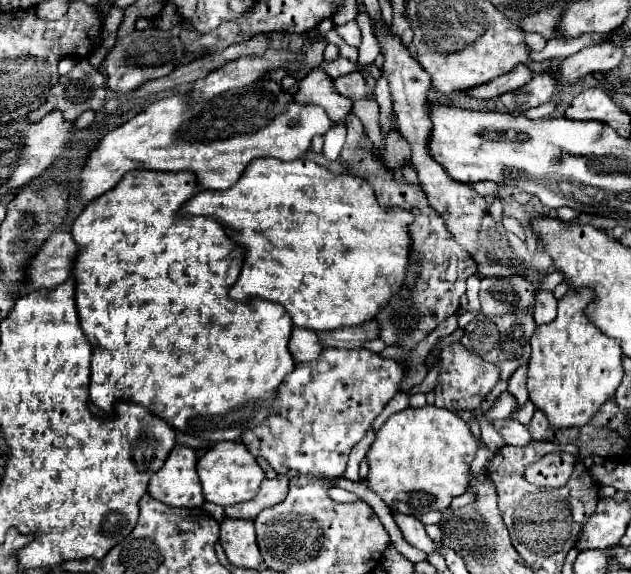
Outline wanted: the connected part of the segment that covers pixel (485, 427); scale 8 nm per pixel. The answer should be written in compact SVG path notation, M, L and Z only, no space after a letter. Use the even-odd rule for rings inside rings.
M460 411L457 412L457 415L467 422L470 420L478 421L481 429L481 442L484 441L488 447L494 447L494 449L502 449L502 447L506 445L506 443L504 443L504 439L502 439L502 437L498 437L498 431L494 431L494 427L489 422L489 419L482 414L473 415L468 412Z

